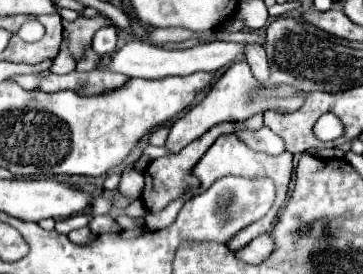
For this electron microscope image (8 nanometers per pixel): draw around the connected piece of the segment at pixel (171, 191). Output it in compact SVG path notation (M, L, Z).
M256 115L244 123L218 123L214 125L210 131L206 131L206 135L202 135L202 139L196 139L192 141L190 145L186 145L186 149L180 151L180 155L168 155L168 157L162 157L162 159L156 159L156 161L150 161L150 167L146 167L146 175L152 179L152 189L144 189L142 193L142 201L144 205L148 207L148 211L160 211L164 209L170 201L174 201L176 197L180 197L190 185L194 185L194 177L190 175L192 173L192 167L198 163L198 159L208 151L208 147L224 133L236 133L238 131L238 125L246 125L248 131L256 131L260 127L264 127L264 121L262 121L262 115Z

